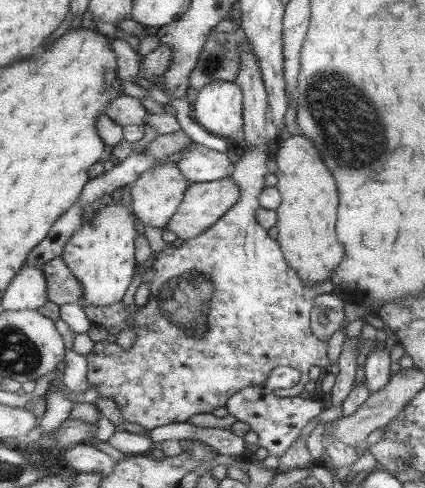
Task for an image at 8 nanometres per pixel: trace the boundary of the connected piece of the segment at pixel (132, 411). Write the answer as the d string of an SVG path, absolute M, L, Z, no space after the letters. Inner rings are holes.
M246 40L239 46L242 71L236 83L244 90L244 131L243 144L238 149L240 159L233 166L231 177L240 188L240 201L201 236L186 240L179 247L167 245L152 268L147 272L139 269L142 282L149 283L146 291L150 295L148 302L137 306L132 316L127 311L127 305L121 302L107 306L84 306L93 324L106 329L121 327L121 330L131 330L137 336L135 345L123 354L119 354L119 345L97 343L95 350L85 357L87 382L91 387L96 386L98 395L113 399L127 421L141 425L148 432L166 424L187 422L196 414L211 413L217 408L226 407L227 402L241 390L265 385L269 374L279 366L295 369L297 385L289 389L277 389L276 394L279 397L298 396L309 382L307 370L317 366L325 371L329 364L327 344L312 334L311 312L316 296L333 292L335 286L329 280L322 280L306 288L286 261L280 242L271 238L269 231L259 224L257 213L262 207L260 196L266 189L265 180L271 158L271 138L267 132L270 104L267 104L268 90L252 44Z

